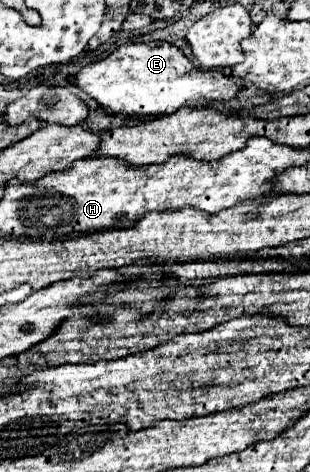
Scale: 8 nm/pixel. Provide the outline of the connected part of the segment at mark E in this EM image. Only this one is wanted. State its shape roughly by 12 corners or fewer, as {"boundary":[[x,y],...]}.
{"boundary":[[123,44],[75,84],[111,114],[205,108],[218,71],[173,44]]}

